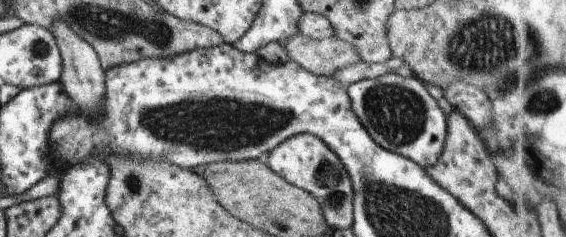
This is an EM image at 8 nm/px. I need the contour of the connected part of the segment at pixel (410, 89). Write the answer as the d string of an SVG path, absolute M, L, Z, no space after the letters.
M397 73L363 79L348 86L353 112L369 136L384 149L414 160L427 168L441 156L448 120L437 100L417 77L401 77Z

